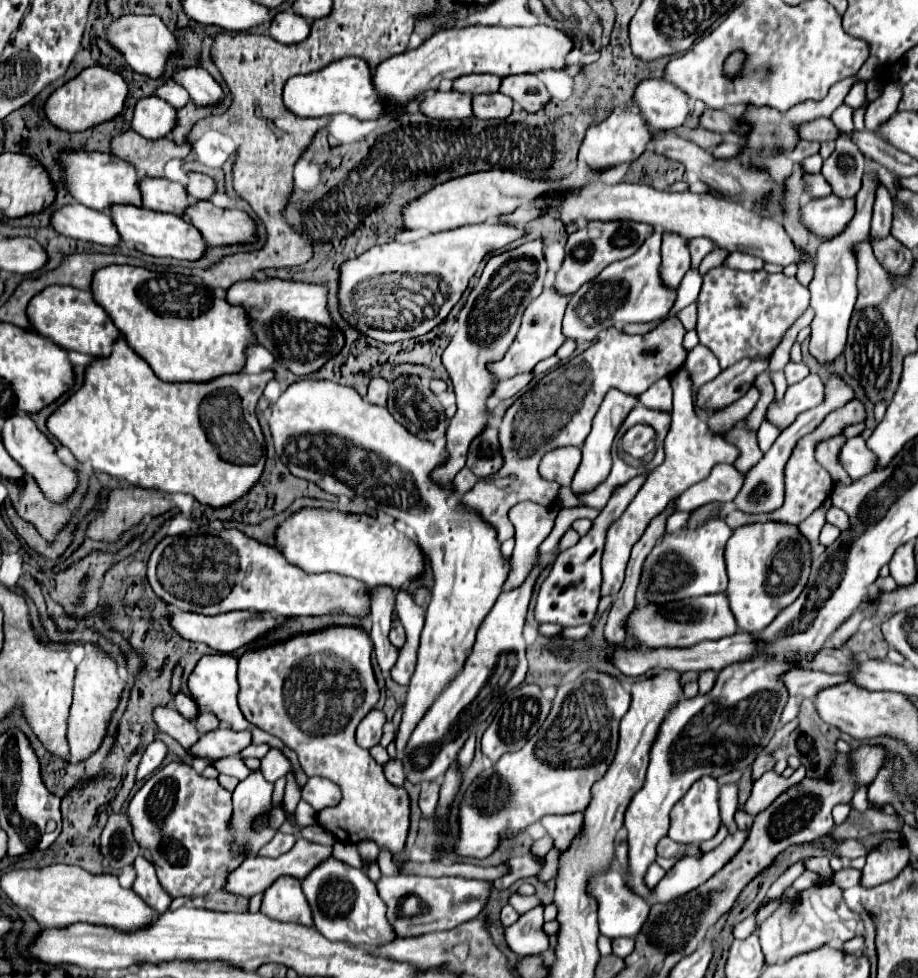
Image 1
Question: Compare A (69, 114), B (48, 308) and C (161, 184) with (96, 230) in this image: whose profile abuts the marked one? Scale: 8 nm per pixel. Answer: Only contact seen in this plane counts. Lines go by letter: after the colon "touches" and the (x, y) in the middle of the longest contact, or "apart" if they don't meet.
A: apart
B: apart
C: apart

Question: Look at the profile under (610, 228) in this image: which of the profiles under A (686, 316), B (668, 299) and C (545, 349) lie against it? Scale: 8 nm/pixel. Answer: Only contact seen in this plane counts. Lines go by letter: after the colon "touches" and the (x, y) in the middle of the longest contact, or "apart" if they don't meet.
A: apart
B: touches (613, 262)
C: touches (560, 291)

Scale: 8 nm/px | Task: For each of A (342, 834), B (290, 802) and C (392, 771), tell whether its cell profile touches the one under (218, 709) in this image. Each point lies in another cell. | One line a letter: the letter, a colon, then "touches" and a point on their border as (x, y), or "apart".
A: touches (262, 729)
B: touches (295, 781)
C: apart

